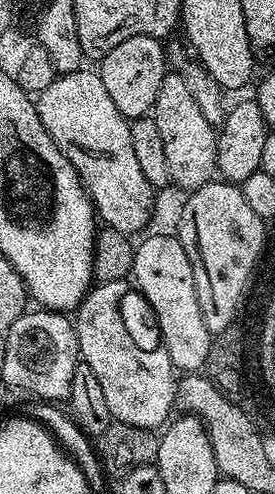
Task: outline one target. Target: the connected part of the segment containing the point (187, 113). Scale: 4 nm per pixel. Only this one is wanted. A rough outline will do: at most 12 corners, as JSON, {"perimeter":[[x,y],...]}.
{"perimeter":[[168,72],[153,116],[180,190],[216,176],[216,126]]}

